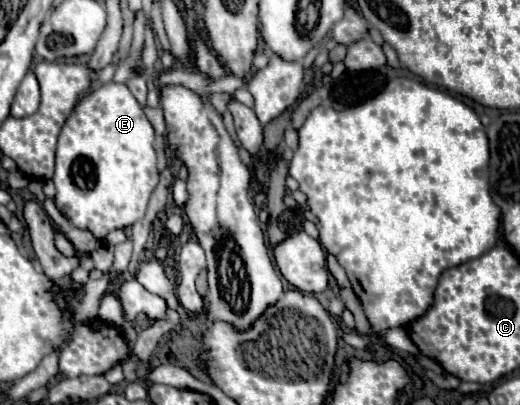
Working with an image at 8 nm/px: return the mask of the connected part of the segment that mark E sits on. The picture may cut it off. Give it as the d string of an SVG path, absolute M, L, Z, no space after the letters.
M108 82L98 90L86 94L68 116L62 132L58 136L56 147L56 206L58 210L82 230L90 230L96 238L106 236L114 228L128 228L138 222L148 208L150 194L154 192L160 172L156 168L156 150L154 150L154 128L144 114L144 108L132 96L126 84Z

